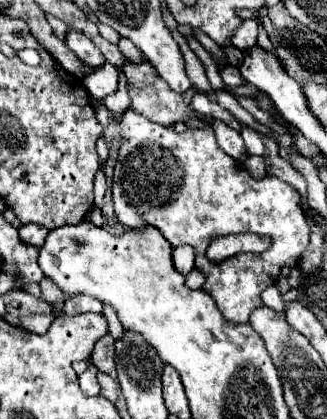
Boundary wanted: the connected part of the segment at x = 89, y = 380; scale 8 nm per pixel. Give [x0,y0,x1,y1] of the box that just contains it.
[78,365,100,395]

